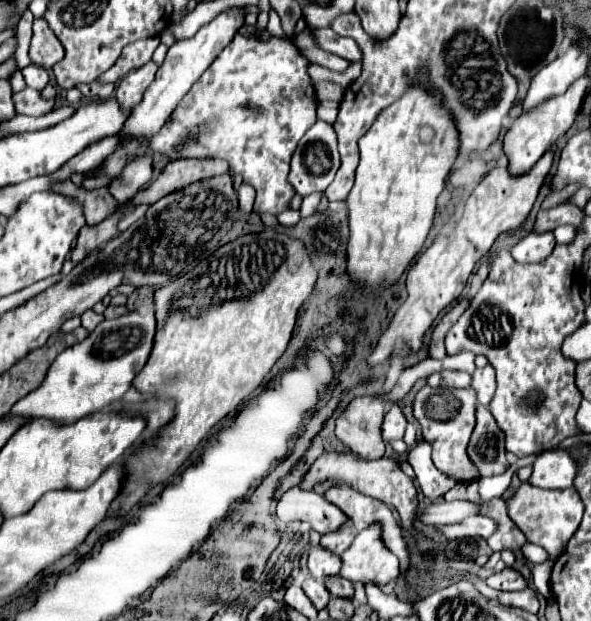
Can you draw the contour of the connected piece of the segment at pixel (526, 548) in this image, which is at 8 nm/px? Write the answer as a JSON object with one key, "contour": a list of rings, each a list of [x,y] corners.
{"contour":[[[525,542],[523,548],[521,548],[521,552],[523,552],[523,556],[525,556],[527,560],[531,560],[531,562],[545,562],[545,560],[547,560],[543,548],[539,548],[539,546],[531,544],[531,542]]]}

